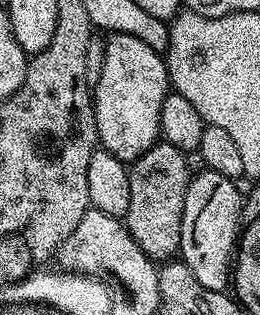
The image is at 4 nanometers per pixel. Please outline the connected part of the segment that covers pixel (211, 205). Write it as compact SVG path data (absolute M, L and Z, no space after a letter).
M199 170L191 178L188 193L184 197L184 213L180 221L181 262L188 265L192 277L209 291L225 292L232 283L232 260L240 238L243 192L238 192L238 183L215 171Z

